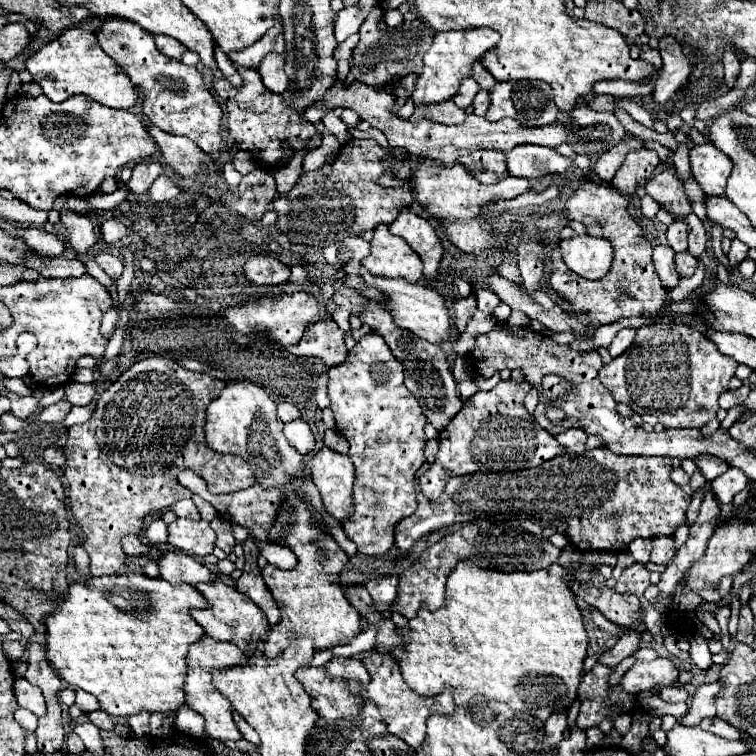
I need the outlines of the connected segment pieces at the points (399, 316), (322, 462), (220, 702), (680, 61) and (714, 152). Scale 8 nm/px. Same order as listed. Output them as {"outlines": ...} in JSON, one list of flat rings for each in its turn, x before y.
{"outlines":[[[362,268,360,274,364,276,364,280,368,282,368,286,376,286,382,290,382,294,386,294,386,310,392,312,396,324,400,328,412,330,414,334,418,334,420,338,432,342,432,344,444,344,448,342,448,338,452,336,452,316,450,316,450,308,446,306,446,300,428,286,422,284,412,284,408,280,386,280,386,278,376,278,372,274,366,274,366,270]],[[322,448,310,462,312,482,316,484,326,512,344,522,352,516,352,486,354,486,354,466,348,456,338,454,330,448]],[[204,638,198,644,190,646,190,666,188,666,188,676,184,682,184,692,186,692,186,704,196,710,198,714,204,716,204,736,216,738,216,740,240,740,242,734,234,724,232,718,232,706,224,696,212,686,212,670,222,670,222,668,234,668,234,666,244,666,248,662,246,654,236,650,236,646,226,644,226,642,216,642,214,638]],[[666,34,660,40,660,54,662,54,662,70,660,76,656,78,654,86,654,102,664,104,678,88,682,88,692,72,692,62,684,54,684,48,680,42]],[[710,142,690,150,690,164,696,182,708,190,708,196,722,196,728,174,732,172,732,160]]]}

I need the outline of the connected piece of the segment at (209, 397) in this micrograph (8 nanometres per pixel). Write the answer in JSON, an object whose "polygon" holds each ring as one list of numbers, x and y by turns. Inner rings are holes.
{"polygon":[[148,356,122,372,122,376,100,394,98,408,86,424,72,426,68,430,68,440,64,446,64,476,68,480,70,510,76,518,82,546,90,556,92,576,122,574,126,554,122,552,120,540,130,532,140,532,144,514,168,508,172,502,192,496,192,492,178,482,178,474,182,470,188,468,200,474,208,482,208,490,212,494,226,494,254,484,252,470,240,456,210,450,204,442,204,434,200,434,204,432,206,408,214,398,218,398,224,386,224,380,190,372,168,356]]}

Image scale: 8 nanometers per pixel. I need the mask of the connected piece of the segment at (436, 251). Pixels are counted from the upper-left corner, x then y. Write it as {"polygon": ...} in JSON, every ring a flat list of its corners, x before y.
{"polygon":[[402,210,398,214,398,218,396,218,396,222,390,224,390,232,402,236,412,246,412,250,426,264,424,276,428,280,432,280,436,276,436,272,438,272,442,252,444,252,442,240,438,238,432,224,426,218,412,214,410,210]]}

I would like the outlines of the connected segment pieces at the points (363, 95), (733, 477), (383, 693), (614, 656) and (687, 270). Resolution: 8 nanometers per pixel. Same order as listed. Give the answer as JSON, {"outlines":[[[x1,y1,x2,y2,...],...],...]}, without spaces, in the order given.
{"outlines":[[[334,82,334,88,328,90,328,94,320,102,316,102,316,106,352,108,354,112,358,112,358,116,362,120,368,120,374,128,382,130,392,148,404,148,420,160,432,160,434,164,446,164,446,166,454,166,460,154,466,154,468,150,474,150,474,148,510,150,516,144,538,144,538,146,556,148,562,142,576,142,576,138,584,136,584,130,580,130,576,134,568,132,564,122,556,122,552,126,528,128,512,118,504,118,500,122,488,122,484,116,476,116,476,114,468,114,462,124,440,124,440,122,434,122,428,118,410,122,410,120,402,120,398,114,394,114,390,110,390,104,396,104,394,96,384,94,382,90,378,92,376,88,360,84,360,82,354,82,350,88,344,88,344,82]],[[730,468,728,472,724,472,722,476,718,476,716,480,712,480,712,494,716,498,716,502,720,506,730,504,732,498,744,490,748,486,748,476,742,470]],[[372,652,370,656,366,656,364,666,370,674,370,684,364,686,364,694,368,700,372,700,382,716,382,722,386,724,388,732,398,736,400,740,404,740,408,746,412,746,414,750,420,748,424,744,426,738,426,722,430,716,434,714,444,714,444,716,452,716,454,714,454,698,452,698,452,688,444,690,444,694,438,694,436,698,420,698,402,678,400,666,396,664,394,658,388,658,388,654,378,654]],[[626,628,624,636,620,636,620,638,616,640,616,644,612,646,612,650,608,650,608,652,600,658,600,662,608,664,608,666,616,666,616,664,620,664,624,658,632,656,632,654,638,650,638,646,640,646,640,632,634,630,634,628]],[[688,252,676,254,674,264,676,264,676,272,678,272,680,276,692,276,694,270,696,270,696,258,694,258,692,254,688,254]]]}

